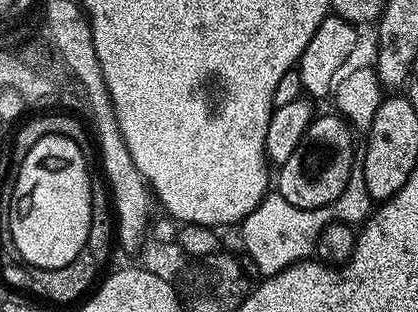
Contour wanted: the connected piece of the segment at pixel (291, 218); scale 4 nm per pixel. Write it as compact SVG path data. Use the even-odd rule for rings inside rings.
M356 166L352 169L352 177L348 179L346 190L342 190L338 199L333 204L329 204L327 208L299 208L290 202L286 202L286 198L282 198L279 194L268 194L265 195L264 201L242 221L238 231L240 231L240 240L244 243L249 258L252 259L253 266L261 272L259 274L261 277L267 278L286 270L291 264L297 264L299 260L309 259L316 251L316 243L322 234L322 230L333 220L341 220L343 224L360 226L372 215L373 211L374 201L370 190L366 190L364 169Z

